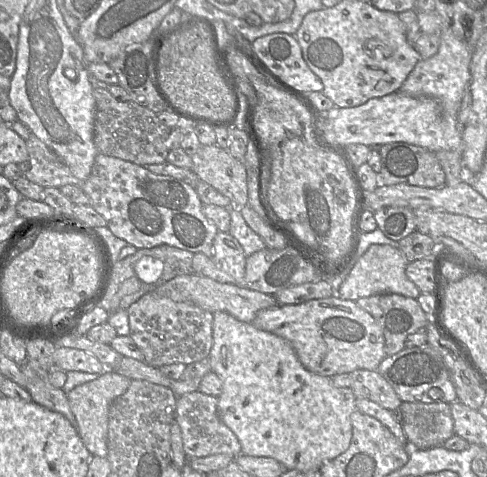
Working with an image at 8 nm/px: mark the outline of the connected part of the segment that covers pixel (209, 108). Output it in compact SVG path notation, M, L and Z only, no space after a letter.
M195 19L186 24L180 24L167 35L159 54L157 81L170 102L186 113L204 116L219 122L229 121L237 113L236 98L228 86L219 61L215 32Z

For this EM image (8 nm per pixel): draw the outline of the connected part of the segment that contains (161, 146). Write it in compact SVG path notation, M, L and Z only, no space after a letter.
M94 87L96 119L94 144L100 154L116 157L140 166L161 164L166 161L168 150L165 141L171 131L161 124L157 114L133 101L121 102L103 88Z

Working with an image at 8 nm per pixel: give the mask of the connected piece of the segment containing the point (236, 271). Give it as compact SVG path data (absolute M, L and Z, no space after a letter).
M218 231L213 239L214 255L208 257L195 253L192 260L193 273L208 277L220 283L241 286L245 277L246 256L239 242L228 233Z

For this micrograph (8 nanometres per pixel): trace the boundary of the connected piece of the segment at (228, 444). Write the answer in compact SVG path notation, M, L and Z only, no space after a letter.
M199 391L179 396L176 400L175 421L181 430L183 450L187 460L215 454L228 454L237 458L242 454L236 435L223 423L218 415L217 398Z

